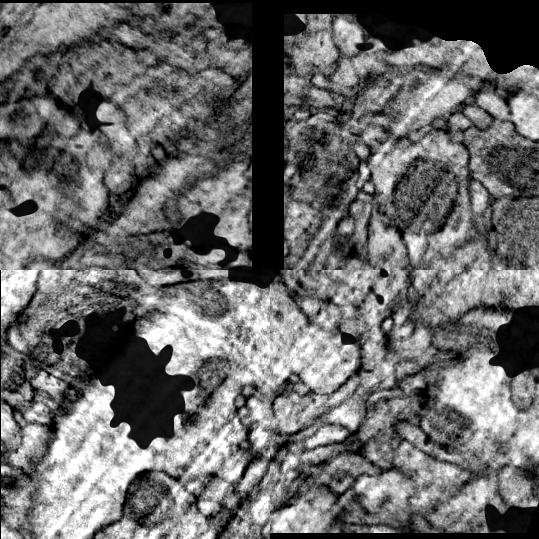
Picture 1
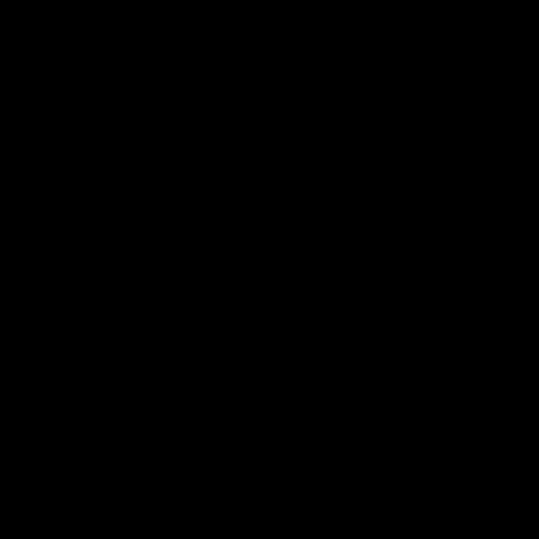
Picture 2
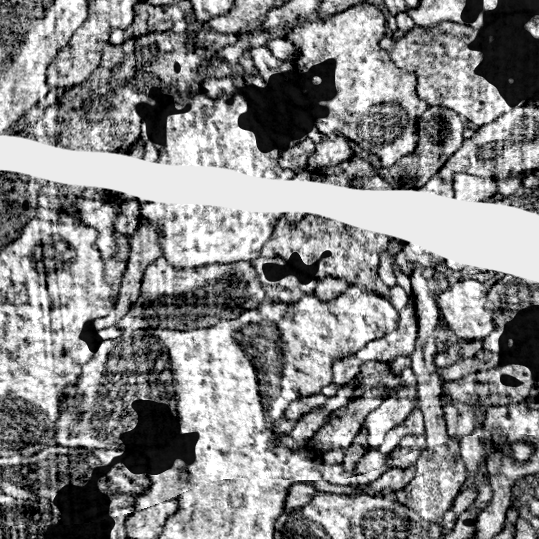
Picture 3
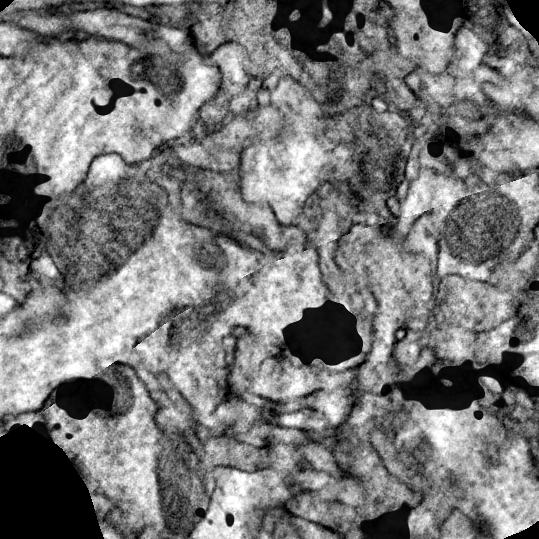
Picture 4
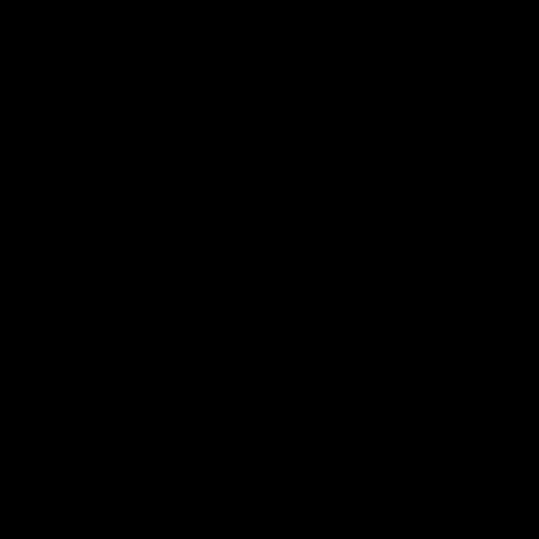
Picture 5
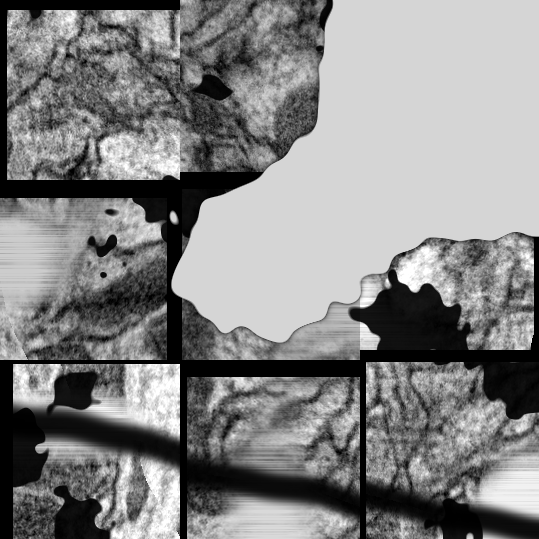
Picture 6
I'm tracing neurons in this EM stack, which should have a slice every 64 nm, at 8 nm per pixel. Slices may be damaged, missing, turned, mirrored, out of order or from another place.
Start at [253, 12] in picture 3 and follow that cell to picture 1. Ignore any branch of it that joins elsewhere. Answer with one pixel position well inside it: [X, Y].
[352, 75]

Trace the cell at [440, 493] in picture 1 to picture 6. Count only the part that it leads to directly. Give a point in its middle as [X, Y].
[442, 390]

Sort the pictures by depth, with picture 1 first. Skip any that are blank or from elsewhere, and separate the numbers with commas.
1, 4, 6, 3

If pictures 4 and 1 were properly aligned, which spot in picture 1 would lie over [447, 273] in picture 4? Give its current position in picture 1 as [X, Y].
[420, 253]

